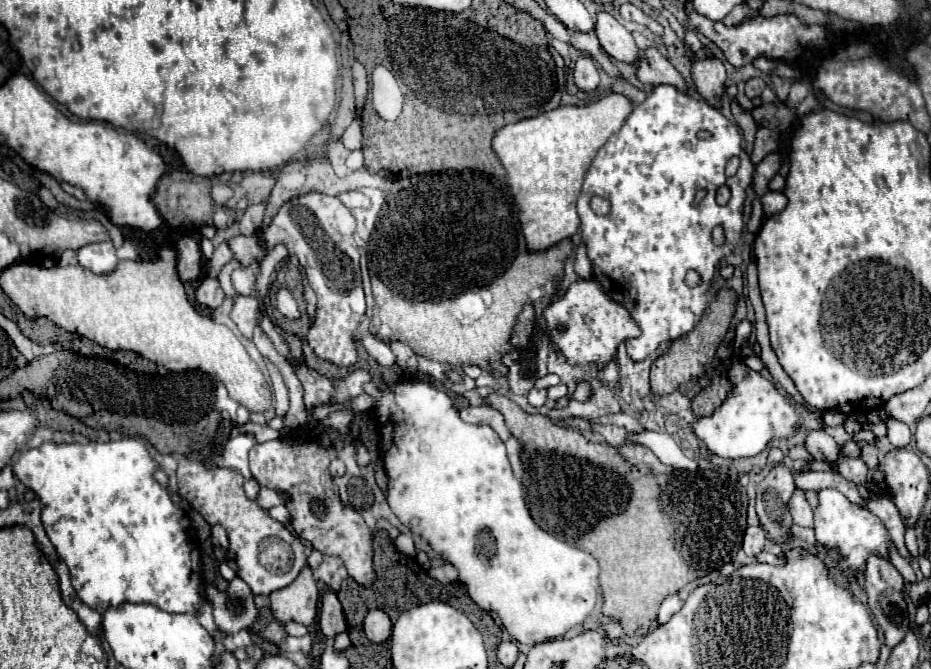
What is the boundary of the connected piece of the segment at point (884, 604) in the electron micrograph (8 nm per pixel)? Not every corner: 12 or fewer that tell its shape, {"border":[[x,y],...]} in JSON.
{"border":[[868,556],[864,588],[886,646],[908,632],[904,578],[888,558]]}

